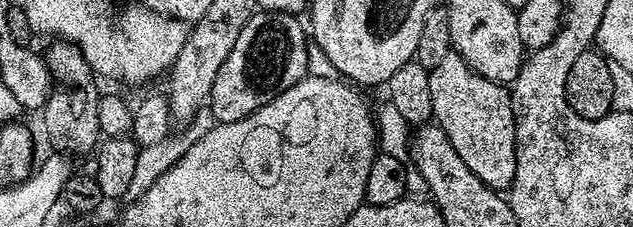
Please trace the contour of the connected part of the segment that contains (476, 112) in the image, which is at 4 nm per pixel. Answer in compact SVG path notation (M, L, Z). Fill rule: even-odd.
M449 51L439 66L429 69L433 120L455 146L467 170L491 189L507 190L515 178L513 97L504 83L475 74L456 52Z

